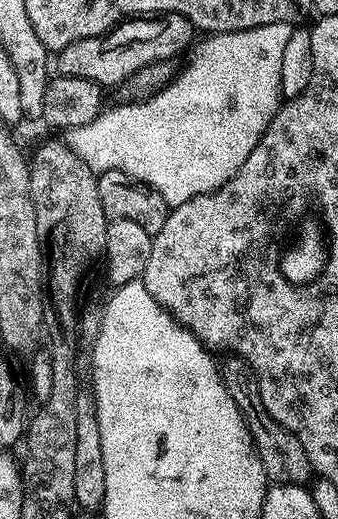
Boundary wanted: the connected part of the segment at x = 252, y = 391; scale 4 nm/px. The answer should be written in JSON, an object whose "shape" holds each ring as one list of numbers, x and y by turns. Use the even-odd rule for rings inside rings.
{"shape":[[234,356,228,357,226,361,227,363,222,363,221,366,223,383,229,396,233,396,237,408,243,413,244,420,247,421,247,431,251,434,255,450,259,454,268,479,275,484,310,483,313,471,309,456,305,452,305,448,301,448,301,440,297,440,297,436,293,436,283,426,279,426,277,420,273,420,273,416,269,416,269,412,265,412,265,404,261,404,257,376,251,365,243,358]]}

